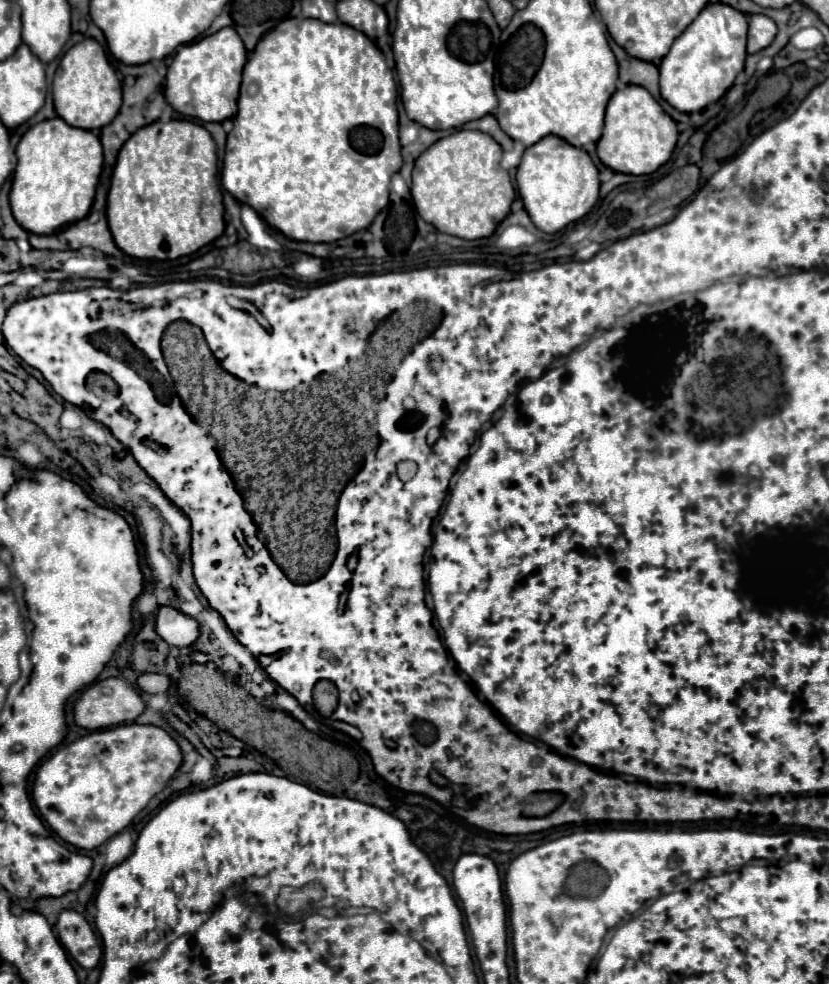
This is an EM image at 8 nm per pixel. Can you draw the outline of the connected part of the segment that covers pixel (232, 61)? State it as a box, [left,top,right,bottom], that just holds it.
[165,28,247,122]

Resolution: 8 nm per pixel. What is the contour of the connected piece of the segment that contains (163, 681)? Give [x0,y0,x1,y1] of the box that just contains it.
[137,674,171,694]

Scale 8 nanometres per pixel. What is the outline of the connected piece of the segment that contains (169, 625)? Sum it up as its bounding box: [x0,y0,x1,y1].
[157,606,201,648]

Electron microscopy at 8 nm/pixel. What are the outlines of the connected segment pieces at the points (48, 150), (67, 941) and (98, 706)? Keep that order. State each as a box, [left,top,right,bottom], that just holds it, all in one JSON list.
[[9,118,103,232],[55,910,101,968],[75,678,145,730]]

